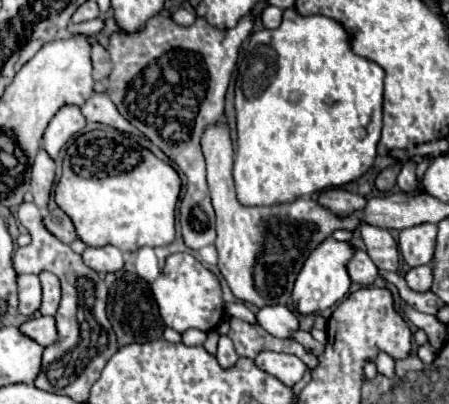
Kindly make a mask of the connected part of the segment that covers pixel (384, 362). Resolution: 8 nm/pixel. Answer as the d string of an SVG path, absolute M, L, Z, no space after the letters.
M381 352L379 356L377 356L377 372L379 374L383 374L383 376L387 376L387 378L393 378L395 376L395 360L389 356L389 354L385 354L385 352Z

